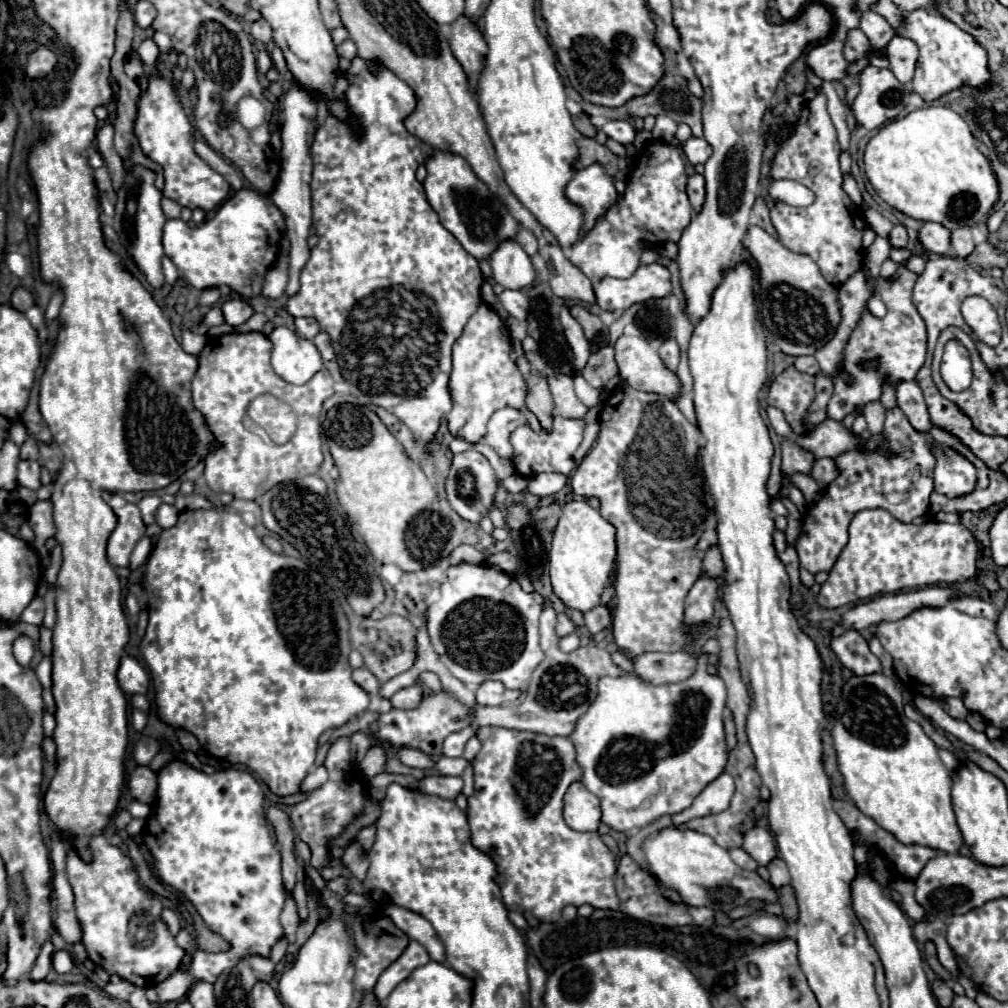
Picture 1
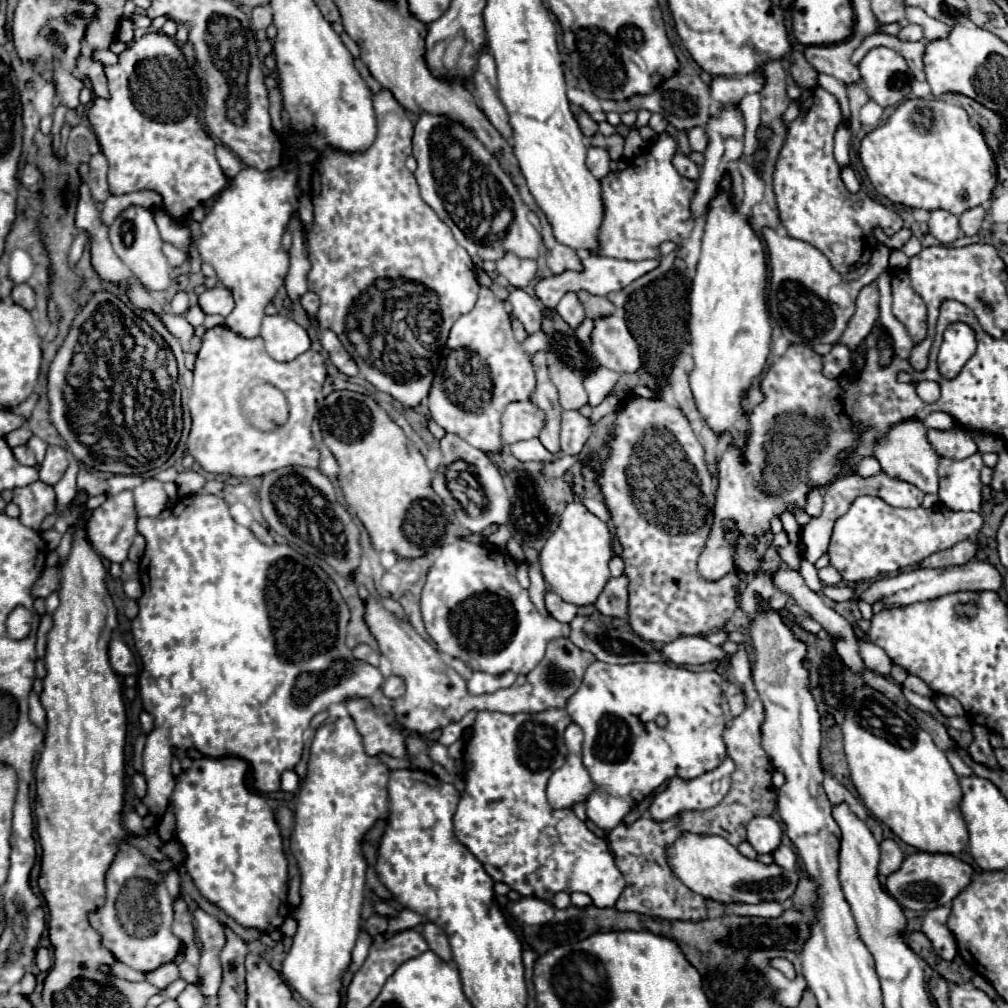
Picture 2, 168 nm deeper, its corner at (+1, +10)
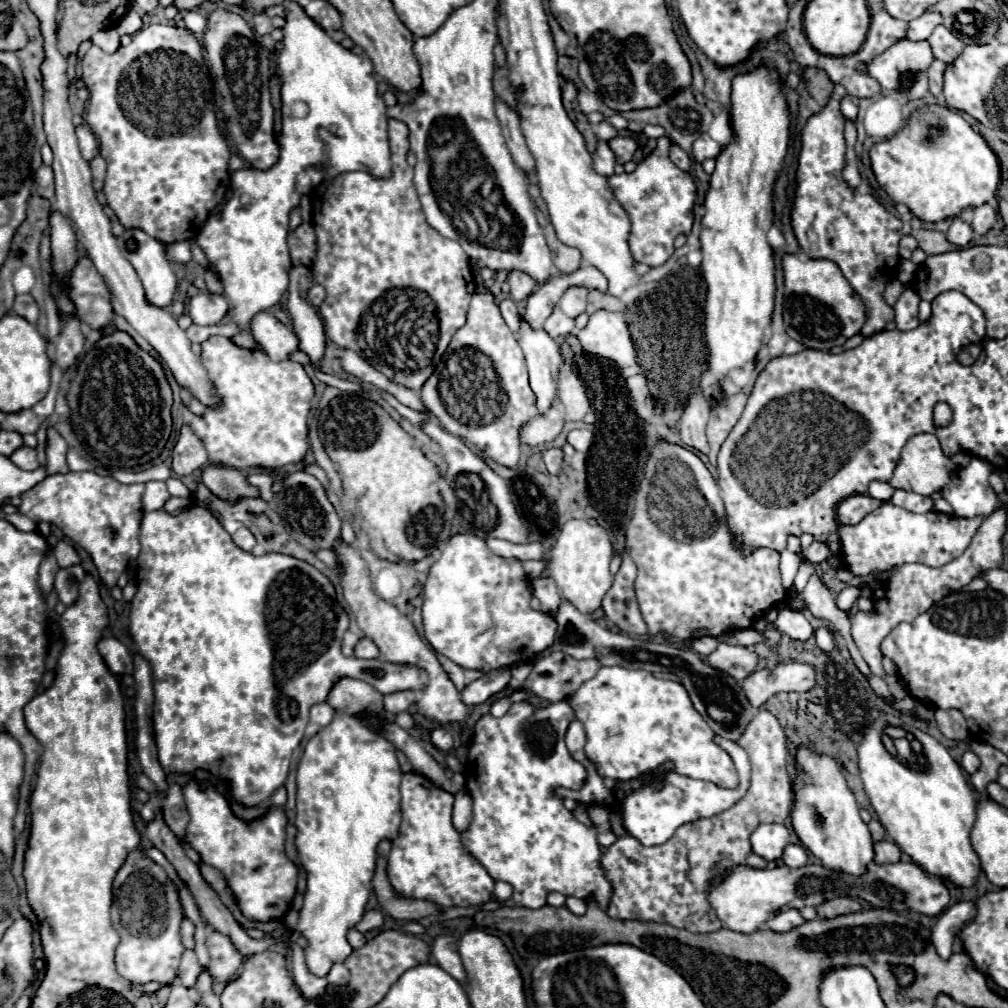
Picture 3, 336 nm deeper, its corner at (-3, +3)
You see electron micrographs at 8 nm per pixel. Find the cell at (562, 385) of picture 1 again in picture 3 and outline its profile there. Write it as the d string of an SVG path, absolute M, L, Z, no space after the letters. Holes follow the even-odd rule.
M566 363L560 367L558 399L570 421L582 421L584 415L590 411L590 399L586 395L584 383L580 381L572 365L566 365Z

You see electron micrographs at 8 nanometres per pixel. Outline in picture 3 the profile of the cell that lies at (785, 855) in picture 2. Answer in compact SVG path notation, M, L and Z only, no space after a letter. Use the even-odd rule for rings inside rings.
M788 845L788 847L784 849L782 861L784 861L788 867L804 867L804 865L808 863L806 849L804 849L802 845Z

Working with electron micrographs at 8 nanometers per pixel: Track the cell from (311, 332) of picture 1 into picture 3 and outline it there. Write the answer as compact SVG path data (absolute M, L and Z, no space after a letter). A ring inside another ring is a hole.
M314 283L314 285L310 287L310 291L308 291L308 301L310 301L314 307L320 307L320 303L324 301L324 297L326 297L324 287L318 285L318 283Z

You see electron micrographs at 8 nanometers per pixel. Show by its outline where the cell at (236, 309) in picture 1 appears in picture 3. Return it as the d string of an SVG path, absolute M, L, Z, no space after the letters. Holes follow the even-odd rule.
M200 291L188 301L186 311L196 325L216 325L228 313L228 301L222 295Z

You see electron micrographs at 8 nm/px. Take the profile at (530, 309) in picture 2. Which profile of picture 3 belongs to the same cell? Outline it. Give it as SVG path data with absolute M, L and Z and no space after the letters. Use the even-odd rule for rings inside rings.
M522 323L516 339L526 357L528 379L536 395L538 413L546 413L556 399L558 369L562 365L560 347L544 329L536 331L528 323Z

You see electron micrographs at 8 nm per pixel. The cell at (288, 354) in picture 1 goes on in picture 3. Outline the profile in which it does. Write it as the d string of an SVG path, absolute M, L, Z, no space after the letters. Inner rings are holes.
M270 311L256 313L256 317L252 317L252 335L272 361L284 361L292 351L298 349L294 331L282 325Z

